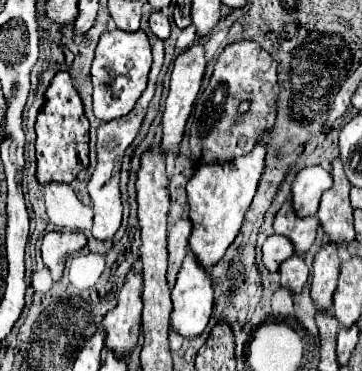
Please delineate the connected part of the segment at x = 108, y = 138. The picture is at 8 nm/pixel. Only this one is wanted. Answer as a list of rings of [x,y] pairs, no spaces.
[[[156,39],[156,43],[152,45],[152,55],[154,55],[154,63],[152,63],[152,69],[150,69],[150,77],[148,77],[148,87],[146,91],[140,95],[138,99],[138,107],[134,107],[134,111],[130,111],[130,115],[122,117],[122,119],[114,119],[110,123],[102,123],[98,127],[98,143],[96,143],[96,151],[98,151],[98,165],[96,165],[96,171],[92,173],[90,181],[88,181],[88,193],[90,193],[90,199],[92,199],[92,209],[94,209],[94,227],[92,227],[92,235],[96,239],[110,239],[120,223],[122,223],[122,201],[120,201],[120,189],[118,189],[118,175],[120,175],[120,161],[122,161],[122,155],[126,151],[126,147],[134,141],[138,129],[140,129],[140,123],[146,115],[146,107],[154,95],[154,87],[156,87],[156,77],[158,77],[158,71],[162,67],[162,61],[164,61],[164,41],[162,39]]]

